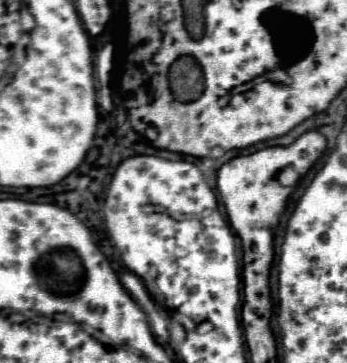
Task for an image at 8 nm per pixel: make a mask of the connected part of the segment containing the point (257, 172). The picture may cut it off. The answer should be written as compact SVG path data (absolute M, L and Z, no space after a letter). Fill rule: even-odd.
M311 130L301 134L289 146L269 146L247 156L235 156L233 160L225 162L217 170L217 190L225 204L230 224L237 222L233 220L237 212L247 210L245 206L249 206L251 202L259 202L259 198L287 198L287 188L281 188L281 184L275 180L275 174L285 166L293 166L299 174L307 174L307 170L315 164L315 160L325 152L326 148L326 138L320 132Z

